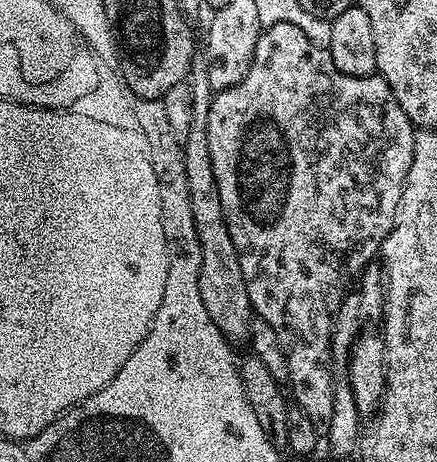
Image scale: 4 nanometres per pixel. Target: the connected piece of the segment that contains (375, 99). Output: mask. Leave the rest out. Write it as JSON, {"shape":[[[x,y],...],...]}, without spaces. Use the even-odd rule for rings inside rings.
{"shape":[[[277,22],[267,27],[256,42],[256,54],[252,58],[252,66],[248,66],[248,74],[244,74],[244,78],[236,86],[215,91],[210,101],[206,127],[208,154],[212,154],[212,174],[216,174],[220,206],[224,206],[224,218],[228,234],[232,234],[232,246],[236,246],[236,254],[240,258],[244,286],[248,286],[248,298],[254,307],[255,317],[268,322],[268,326],[276,330],[276,338],[280,338],[284,358],[288,358],[288,392],[293,403],[300,410],[304,410],[308,418],[312,418],[312,426],[316,426],[320,434],[325,434],[328,426],[332,426],[332,405],[336,402],[336,365],[330,350],[334,318],[338,315],[338,308],[345,300],[352,281],[379,255],[382,240],[396,222],[400,194],[408,178],[408,166],[412,166],[415,131],[416,125],[408,118],[408,114],[404,114],[404,110],[400,110],[400,102],[396,102],[383,76],[349,76],[336,70],[336,62],[332,62],[329,48],[316,46],[312,39],[304,34],[304,30],[300,30],[299,26],[292,25],[291,22]]]}

